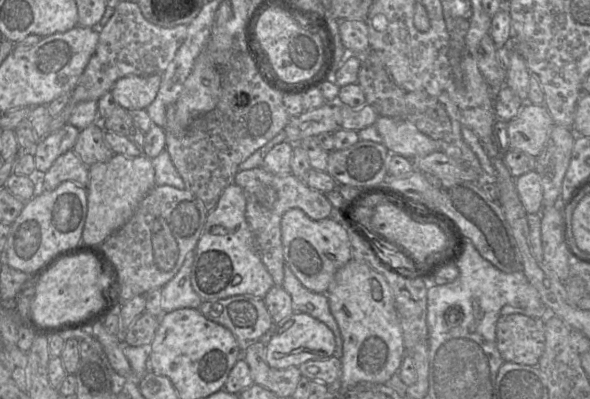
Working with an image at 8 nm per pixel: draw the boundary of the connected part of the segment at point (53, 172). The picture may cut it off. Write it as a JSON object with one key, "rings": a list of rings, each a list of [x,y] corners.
{"rings":[[[73,151],[58,157],[45,172],[43,177],[44,190],[53,191],[65,181],[74,182],[84,188],[89,183],[89,167]]]}

